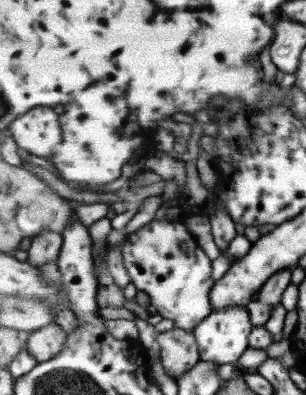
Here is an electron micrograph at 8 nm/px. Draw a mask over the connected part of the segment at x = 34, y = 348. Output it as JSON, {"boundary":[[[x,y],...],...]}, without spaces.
{"boundary":[[[52,324],[29,335],[28,351],[39,362],[48,362],[65,347],[68,333],[58,324]]]}

